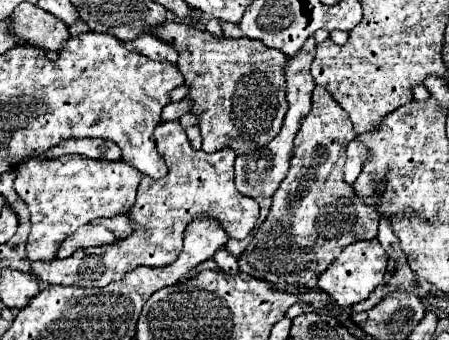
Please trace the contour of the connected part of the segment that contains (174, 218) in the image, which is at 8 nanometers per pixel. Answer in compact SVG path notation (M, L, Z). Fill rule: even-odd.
M179 120L161 122L155 128L155 144L169 166L169 174L160 180L142 175L137 188L137 202L133 206L133 212L127 214L139 228L113 246L77 250L65 260L33 262L31 272L39 280L65 286L107 286L113 280L121 280L137 266L169 266L181 254L183 232L187 224L197 216L205 216L209 220L215 218L229 234L229 238L245 238L255 228L259 206L253 198L241 196L233 184L233 150L221 150L213 154L195 152Z

